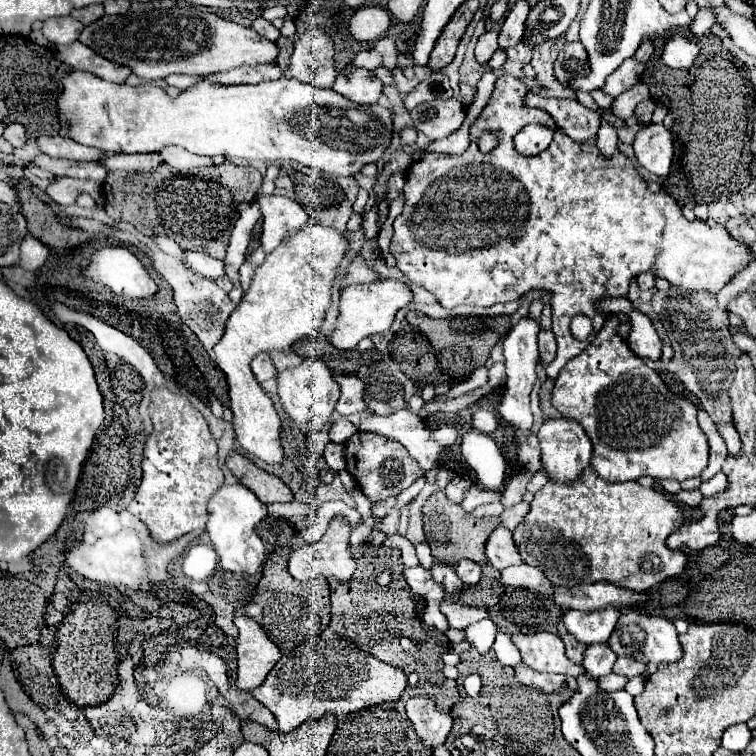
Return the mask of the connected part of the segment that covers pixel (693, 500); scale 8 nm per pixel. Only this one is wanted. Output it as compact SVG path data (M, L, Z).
M690 490L690 492L678 492L676 494L678 496L678 500L682 500L682 502L686 502L688 506L698 506L700 502L702 502L702 494L700 494L700 490Z

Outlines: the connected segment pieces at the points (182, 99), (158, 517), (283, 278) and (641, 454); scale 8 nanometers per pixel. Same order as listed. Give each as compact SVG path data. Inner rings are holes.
M80 70L70 72L62 84L64 90L56 102L56 110L60 124L70 126L66 136L84 146L94 146L106 152L158 152L166 144L174 144L200 156L222 154L228 158L264 162L290 160L334 176L356 176L364 164L376 164L382 158L394 134L390 108L380 104L358 106L332 88L318 88L294 78L242 86L212 86L210 82L198 82L196 86L184 90L178 98L170 98L154 84L146 84L146 90L140 92L128 84L114 84Z
M156 388L152 392L150 402L150 418L154 424L152 434L146 438L144 444L144 458L142 458L142 482L136 490L134 500L130 502L128 510L138 516L152 536L160 542L174 540L192 530L204 530L206 526L206 504L210 496L222 486L224 474L218 466L216 458L216 442L208 430L204 416L180 394L174 394L166 388Z
M302 224L296 234L288 236L282 246L270 252L256 274L238 308L226 322L226 332L214 346L216 364L224 372L230 394L230 410L234 414L234 432L240 446L268 462L280 464L284 460L280 446L280 418L272 400L262 392L252 376L250 362L260 352L286 350L296 340L314 338L324 324L332 302L332 282L348 252L346 232L334 226Z
M616 314L606 316L604 328L596 336L596 352L582 352L566 364L554 384L552 390L552 406L570 420L578 420L578 424L586 430L592 440L592 468L596 474L608 482L626 482L638 480L642 476L652 476L656 480L672 478L684 482L688 478L700 476L708 466L708 440L696 420L696 406L684 398L672 394L662 378L646 366L646 362L636 356L626 340L618 334L620 318Z

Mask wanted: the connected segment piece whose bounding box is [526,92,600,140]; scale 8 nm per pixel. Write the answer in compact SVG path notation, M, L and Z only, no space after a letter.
M532 92L526 94L526 102L530 106L548 110L558 126L574 140L596 140L600 118L596 112L584 108L576 100L556 100L556 98L542 98Z

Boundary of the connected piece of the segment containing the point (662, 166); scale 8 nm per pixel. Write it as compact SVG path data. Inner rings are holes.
M648 124L636 132L634 154L638 162L656 176L668 176L674 154L672 134L664 124Z

